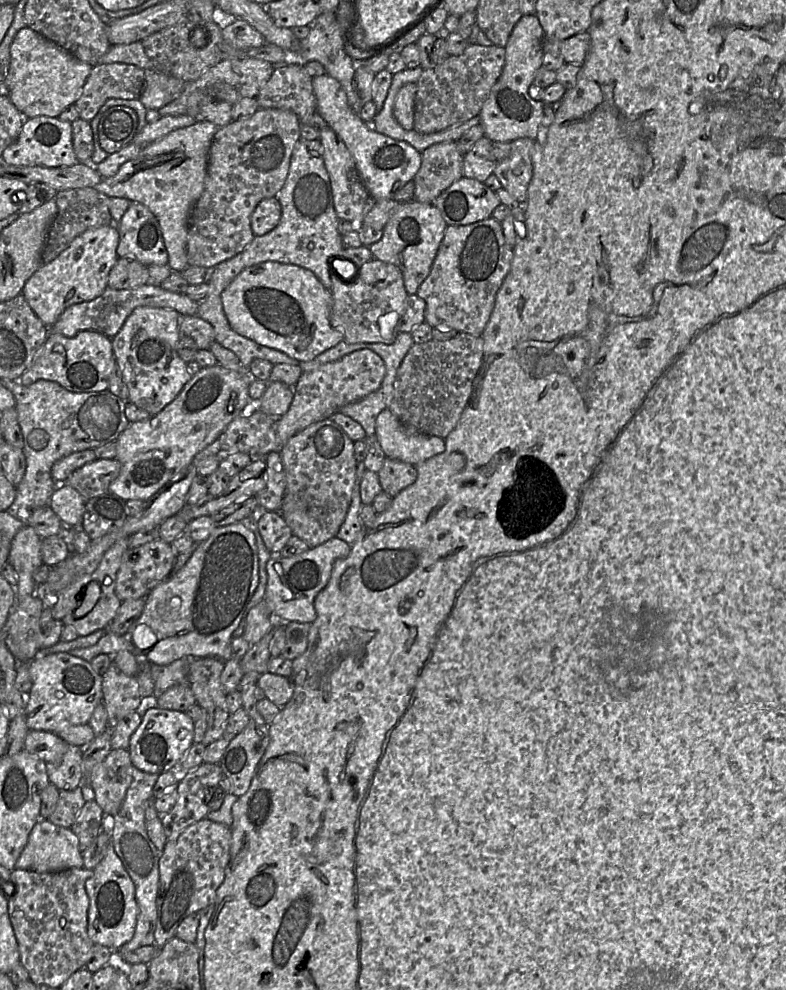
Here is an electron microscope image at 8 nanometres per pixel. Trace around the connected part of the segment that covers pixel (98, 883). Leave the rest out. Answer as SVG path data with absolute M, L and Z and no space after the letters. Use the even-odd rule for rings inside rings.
M111 837L104 858L93 869L92 877L86 881L85 890L89 897L89 938L95 944L118 950L134 936L139 907L135 898L135 885L116 854Z

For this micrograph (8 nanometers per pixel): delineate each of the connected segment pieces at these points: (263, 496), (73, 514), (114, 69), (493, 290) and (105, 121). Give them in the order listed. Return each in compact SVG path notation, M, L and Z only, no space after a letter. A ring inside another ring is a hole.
M271 451L264 457L266 487L256 497L260 508L279 512L286 491L286 474L280 451Z
M60 483L50 499L50 506L64 526L82 528L86 499L66 483Z
M133 64L95 65L74 105L80 118L92 120L109 99L132 100L140 97L146 72Z
M492 216L468 225L448 225L430 273L416 294L426 303L425 321L433 328L448 326L482 336L512 259L513 248L505 241L501 223Z
M126 106L109 108L98 125L98 139L101 148L108 155L118 152L134 140L137 133L136 112Z

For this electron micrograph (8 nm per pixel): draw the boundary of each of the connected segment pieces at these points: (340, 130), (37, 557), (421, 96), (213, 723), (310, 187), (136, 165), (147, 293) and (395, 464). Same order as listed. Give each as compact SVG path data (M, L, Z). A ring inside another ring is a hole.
M327 74L313 78L317 112L344 142L351 153L358 174L375 201L392 199L392 195L413 181L421 165L421 153L406 142L376 132L350 106L341 84Z
M25 524L11 540L7 562L16 572L17 599L32 595L41 597L35 593L36 583L33 579L34 572L43 564L41 543L42 538L28 524Z
M468 44L462 54L449 56L436 67L423 70L416 83L413 130L420 134L432 134L479 115L504 65L505 48Z
M215 657L191 659L187 682L196 704L207 712L207 729L202 740L205 746L223 737L229 717L226 694L221 684L225 662Z
M299 139L291 156L285 184L275 197L280 202L282 210L279 224L265 235L254 235L251 243L242 252L216 265L215 272L218 272L218 276L231 277L232 282L244 269L263 262L293 264L312 271L332 295L331 273L337 267L336 259L342 259L340 256L345 248L342 235L338 231L339 218L334 208L330 178L324 164L323 147L319 139L310 141Z
M197 121L193 125L174 130L163 138L145 146L136 158L123 164L114 176L103 178L100 183L93 187L110 198L126 198L132 202L140 203L155 215L167 249L168 266L172 271L182 272L189 267L186 253L188 219L192 207L203 192L208 153L218 129L219 127L211 122Z
M143 285L126 290L107 288L102 295L94 300L74 304L65 309L54 325L49 328L49 332L71 338L81 331L94 331L112 339L121 330L126 319L138 307L170 308L182 316L194 316L198 312L199 303L186 294L169 292L161 286Z
M386 457L377 473L383 491L394 498L412 485L418 476L416 466Z

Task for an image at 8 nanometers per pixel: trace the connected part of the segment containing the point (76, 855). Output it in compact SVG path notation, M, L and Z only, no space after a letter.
M40 819L30 832L15 868L39 873L83 868L79 840L71 828Z

